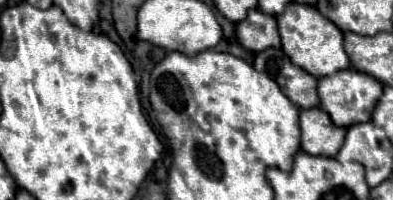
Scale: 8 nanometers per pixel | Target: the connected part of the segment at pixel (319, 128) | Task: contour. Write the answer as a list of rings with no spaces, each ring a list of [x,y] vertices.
[[[318,107],[300,111],[300,131],[302,151],[322,157],[336,157],[346,137],[346,129],[336,127],[328,113]]]

